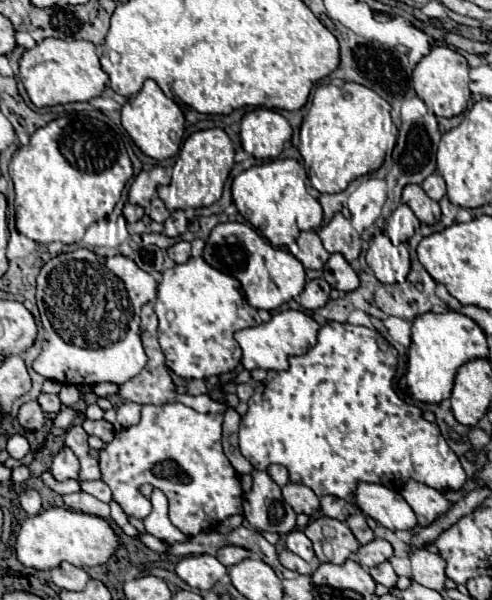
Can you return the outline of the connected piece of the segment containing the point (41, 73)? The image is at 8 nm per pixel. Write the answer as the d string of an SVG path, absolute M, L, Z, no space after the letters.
M46 39L34 49L28 49L20 59L20 77L36 107L90 101L102 95L108 85L108 77L100 67L94 43L76 39Z

